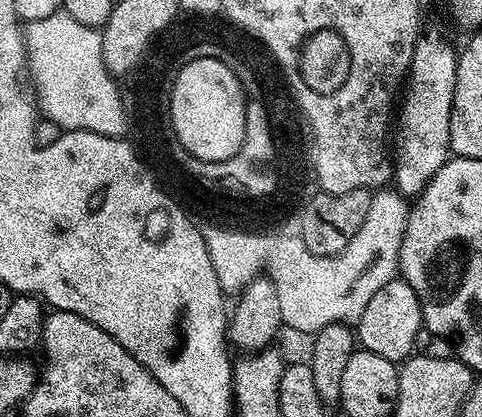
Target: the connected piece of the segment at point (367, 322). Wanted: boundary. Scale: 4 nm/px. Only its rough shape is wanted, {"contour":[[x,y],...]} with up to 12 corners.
{"contour":[[401,277],[356,324],[361,349],[401,364],[423,333],[420,300]]}

